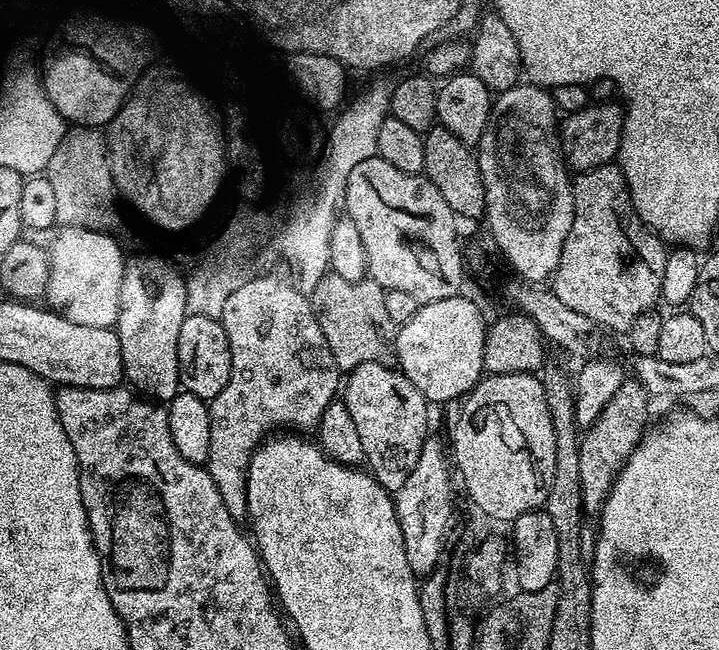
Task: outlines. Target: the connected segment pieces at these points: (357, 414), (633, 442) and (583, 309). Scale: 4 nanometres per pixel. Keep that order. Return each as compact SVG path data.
M366 362L347 373L342 399L362 438L362 450L372 475L386 491L395 494L402 490L406 478L410 478L410 470L418 463L418 454L422 454L424 440L430 434L429 401L403 372L374 362Z
M634 378L625 379L624 384L618 386L614 398L606 402L606 410L602 410L602 414L598 414L592 427L580 436L578 478L582 486L585 513L596 514L604 507L622 466L639 446L640 440L644 437L646 425L649 423L647 422L648 403L650 403L648 391Z
M613 162L611 164L603 164L602 166L598 166L597 168L591 168L588 172L581 172L579 175L573 179L572 189L574 190L574 222L570 226L570 234L566 238L566 242L562 246L562 258L560 259L560 265L556 267L556 273L552 275L550 281L550 291L554 293L558 298L562 298L562 302L566 302L566 306L570 306L570 310L578 310L578 314L586 314L586 318L590 318L596 324L600 325L601 329L609 330L608 328L613 328L614 331L620 332L620 334L627 333L628 329L631 328L632 323L640 317L640 315L644 312L651 312L661 303L661 290L662 290L662 278L663 274L666 271L666 262L668 258L668 252L666 251L665 241L661 240L659 236L656 235L652 229L648 228L643 222L642 218L636 211L634 210L634 206L632 205L632 199L630 198L630 194L628 193L628 183L626 182L626 178L624 177L624 172L620 169L619 163Z

